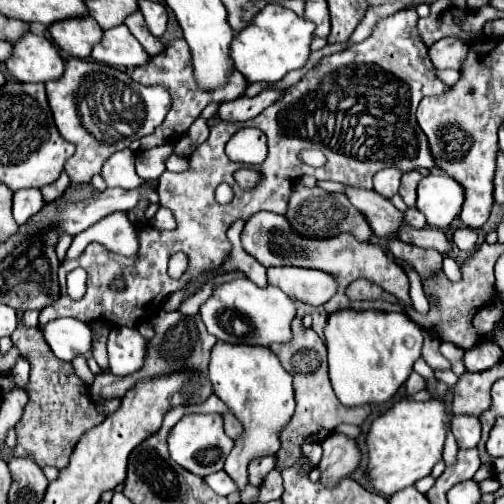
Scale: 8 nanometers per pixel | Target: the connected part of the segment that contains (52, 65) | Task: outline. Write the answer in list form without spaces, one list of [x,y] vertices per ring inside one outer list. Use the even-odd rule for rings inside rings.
[[[27,32],[17,44],[13,44],[13,54],[5,62],[9,74],[19,82],[49,82],[63,76],[65,60],[59,48],[45,36]]]

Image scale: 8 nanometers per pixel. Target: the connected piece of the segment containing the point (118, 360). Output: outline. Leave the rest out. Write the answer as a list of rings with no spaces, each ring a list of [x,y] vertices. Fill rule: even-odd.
[[[117,326],[109,334],[109,372],[113,376],[131,376],[135,374],[147,354],[147,338],[139,334],[137,328]]]

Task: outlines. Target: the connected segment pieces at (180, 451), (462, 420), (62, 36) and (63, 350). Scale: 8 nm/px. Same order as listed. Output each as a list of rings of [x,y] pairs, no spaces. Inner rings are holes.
[[[185,414],[169,434],[171,458],[185,470],[205,478],[223,470],[225,458],[233,448],[233,440],[223,432],[223,418],[219,414]]]
[[[455,414],[451,420],[451,430],[459,448],[475,448],[481,438],[481,424],[475,416]]]
[[[69,18],[49,26],[55,44],[73,58],[89,58],[91,48],[103,38],[103,30],[93,18]]]
[[[59,318],[49,322],[43,336],[49,342],[53,354],[65,362],[71,362],[79,354],[89,354],[93,338],[89,324],[75,318]]]

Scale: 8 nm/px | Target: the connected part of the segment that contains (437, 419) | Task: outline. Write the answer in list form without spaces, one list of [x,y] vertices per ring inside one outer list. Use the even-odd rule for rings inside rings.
[[[431,398],[427,402],[417,400],[401,400],[387,414],[379,416],[369,434],[369,476],[373,478],[373,486],[383,496],[393,496],[395,492],[413,486],[417,480],[431,474],[433,466],[441,460],[445,438],[447,438],[447,402],[439,398]]]

